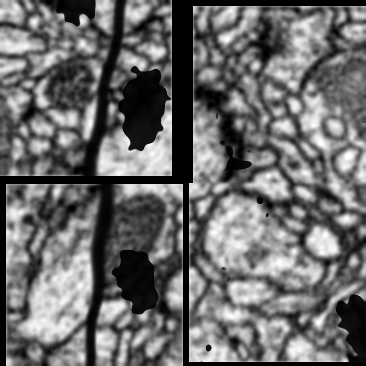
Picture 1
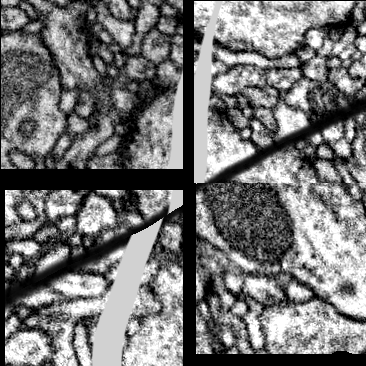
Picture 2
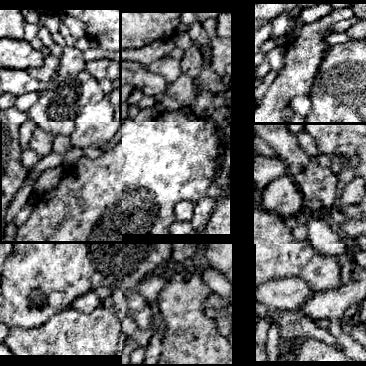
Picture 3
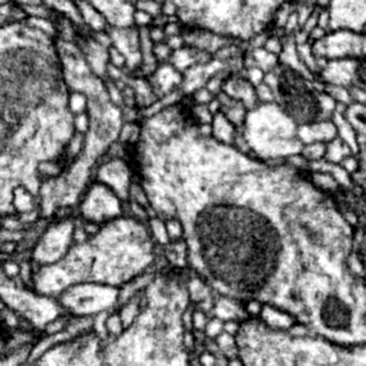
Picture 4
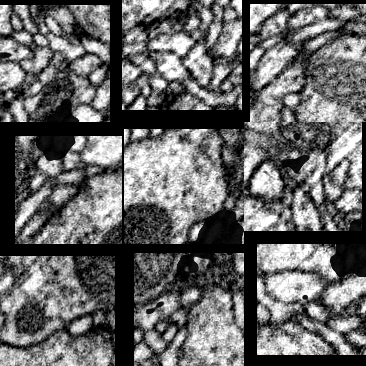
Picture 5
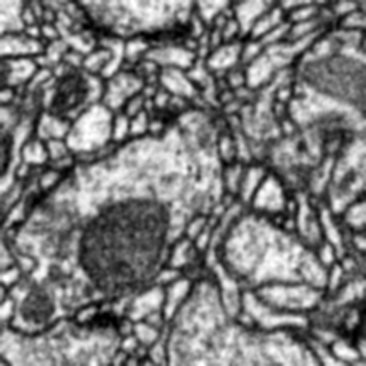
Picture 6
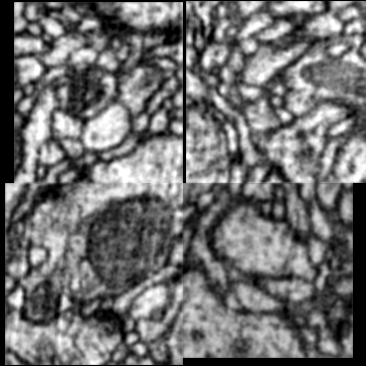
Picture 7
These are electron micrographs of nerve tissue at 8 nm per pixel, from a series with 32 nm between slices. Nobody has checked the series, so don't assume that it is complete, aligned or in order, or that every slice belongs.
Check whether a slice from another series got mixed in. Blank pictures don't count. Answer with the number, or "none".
none

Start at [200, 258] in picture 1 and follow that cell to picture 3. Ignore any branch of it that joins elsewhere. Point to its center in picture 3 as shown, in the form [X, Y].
[211, 278]

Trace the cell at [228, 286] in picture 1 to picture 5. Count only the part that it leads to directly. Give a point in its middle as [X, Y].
[287, 287]

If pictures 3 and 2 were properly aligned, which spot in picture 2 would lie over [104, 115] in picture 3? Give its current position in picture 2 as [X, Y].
[284, 121]

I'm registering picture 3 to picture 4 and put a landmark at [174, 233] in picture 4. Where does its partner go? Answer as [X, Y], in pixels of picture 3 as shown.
[182, 216]

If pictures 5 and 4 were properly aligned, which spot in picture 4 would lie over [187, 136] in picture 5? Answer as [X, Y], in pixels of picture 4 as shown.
[173, 134]

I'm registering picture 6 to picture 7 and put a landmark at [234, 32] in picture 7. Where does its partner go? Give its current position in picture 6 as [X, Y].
[242, 35]

